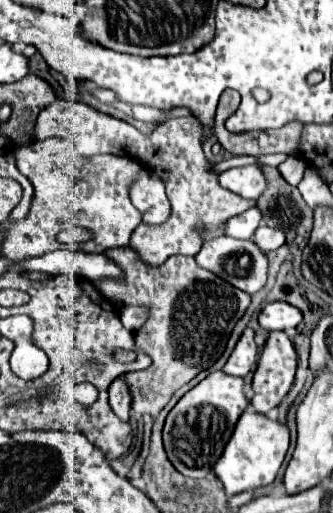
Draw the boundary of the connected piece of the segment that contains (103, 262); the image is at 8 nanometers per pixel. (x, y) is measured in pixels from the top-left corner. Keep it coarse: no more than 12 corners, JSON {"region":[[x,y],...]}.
{"region":[[55,250],[21,262],[27,272],[121,280],[105,254]]}

